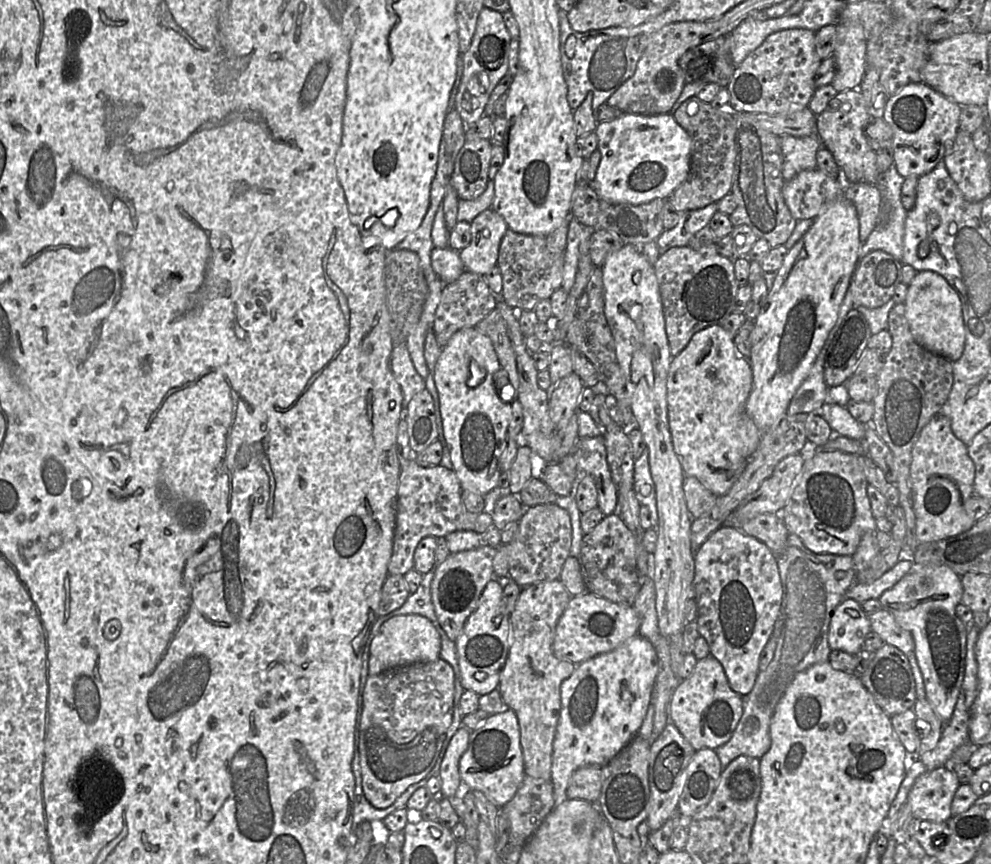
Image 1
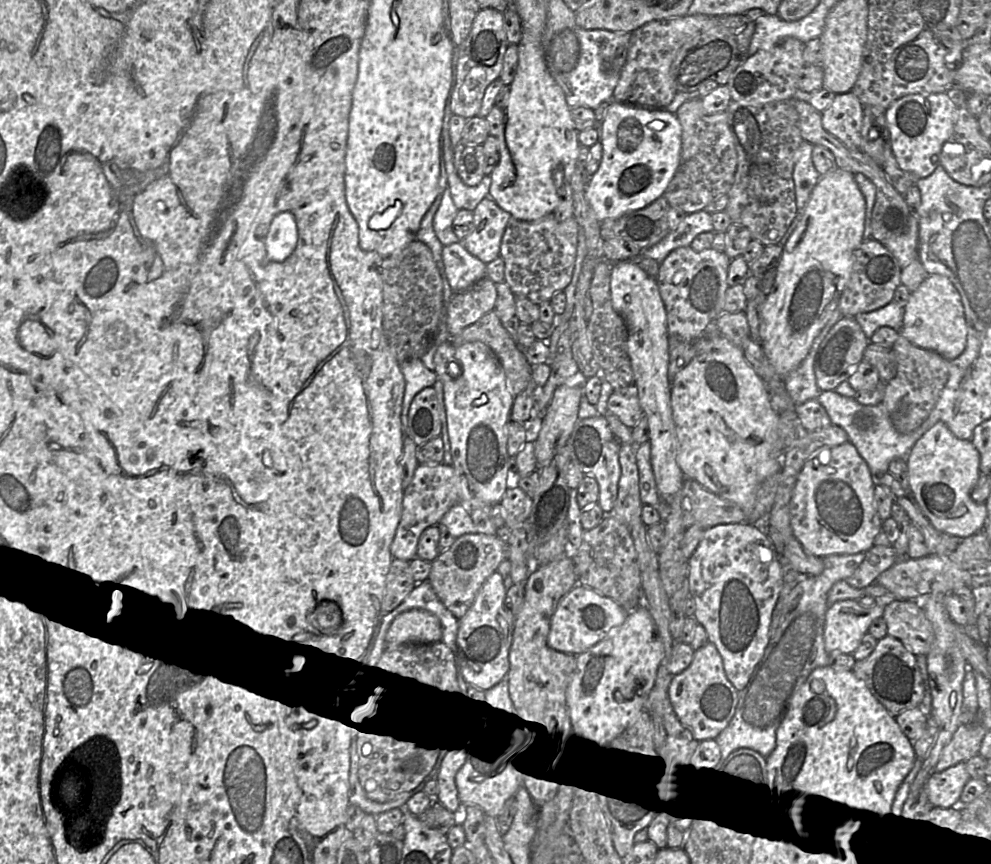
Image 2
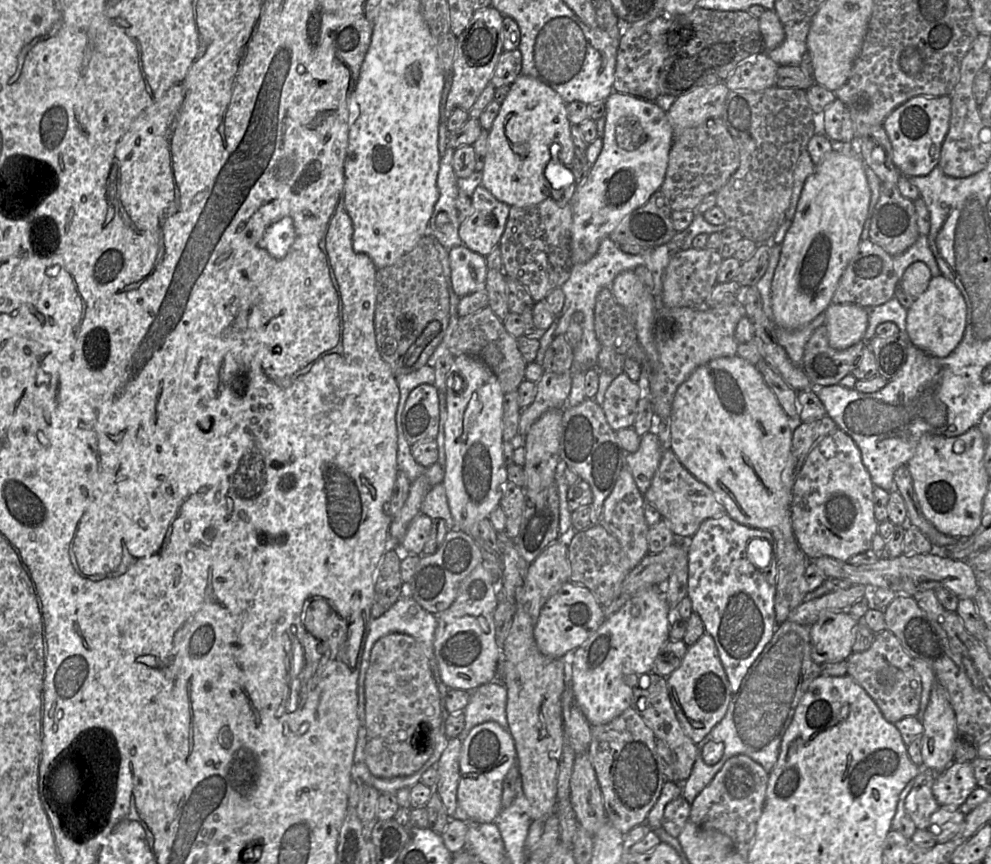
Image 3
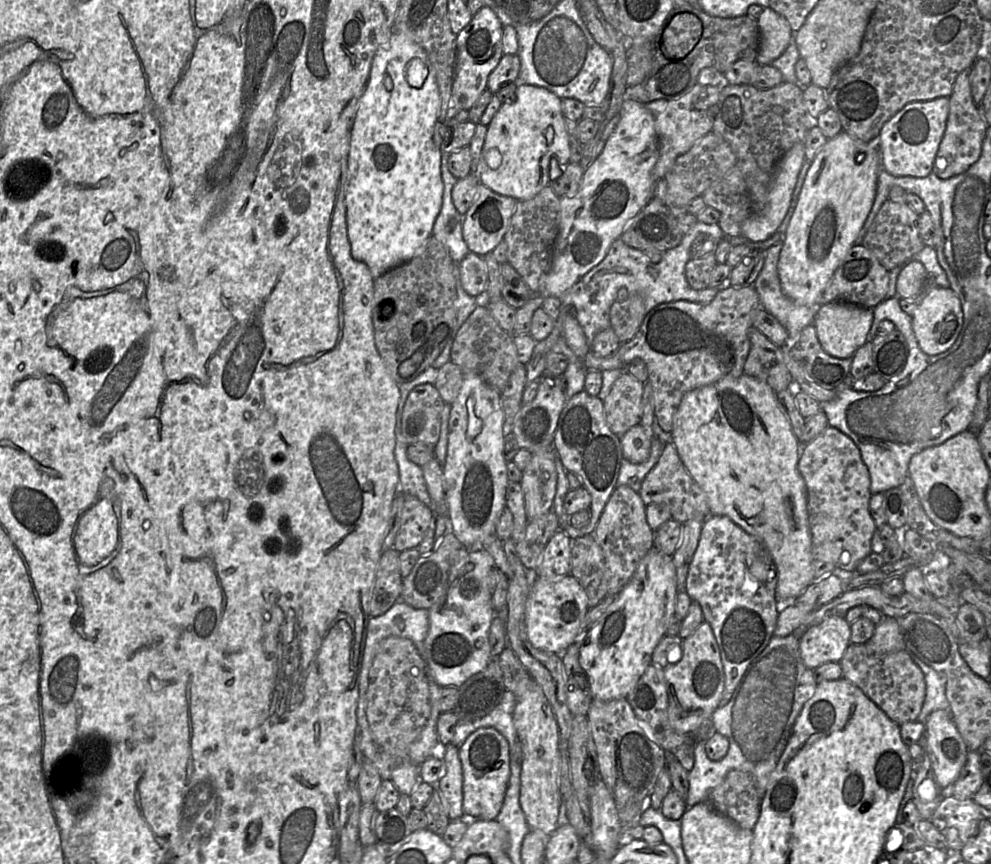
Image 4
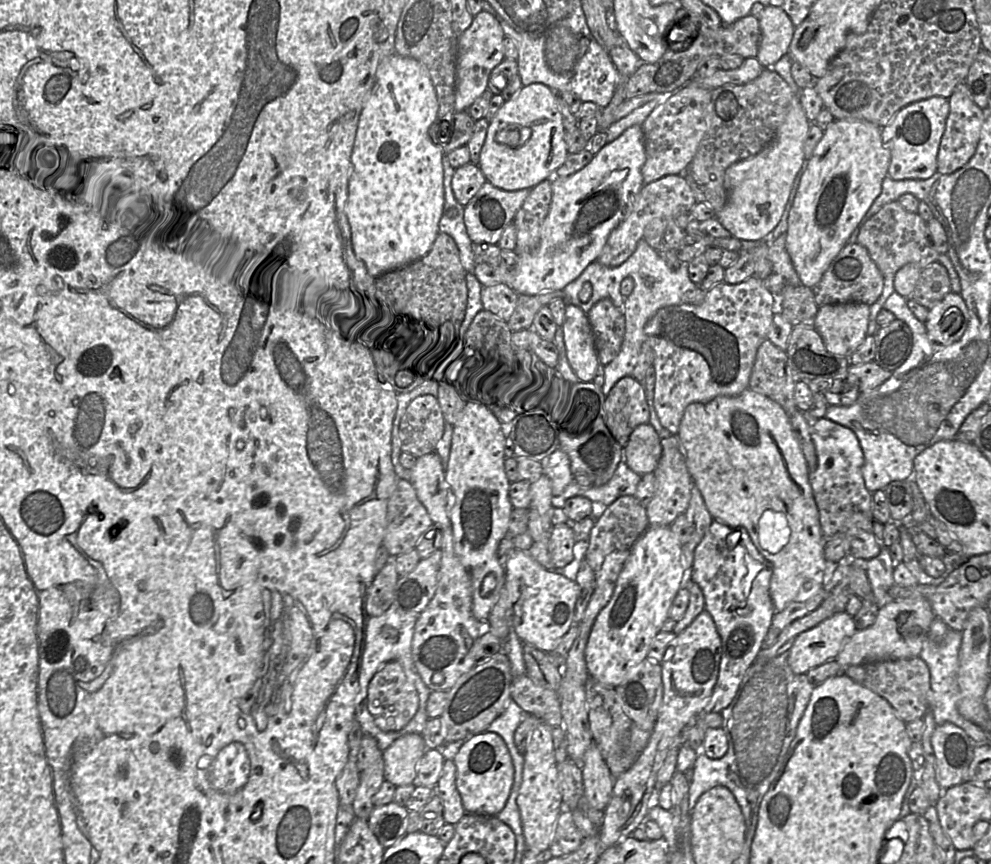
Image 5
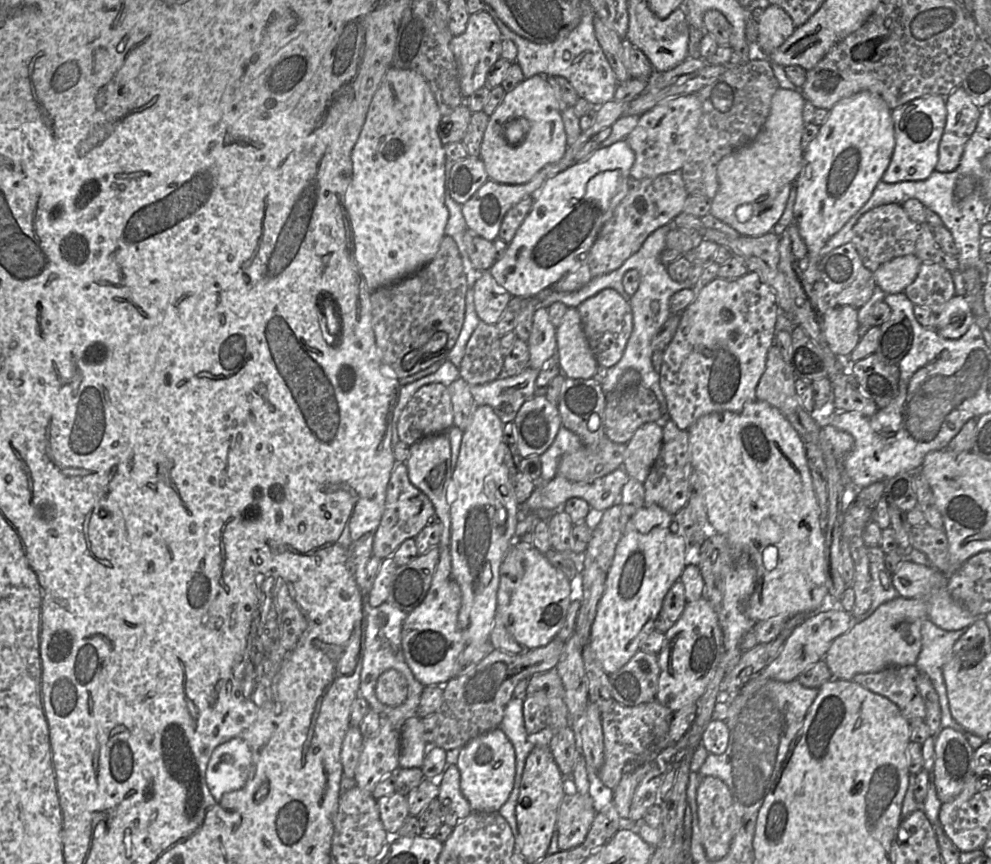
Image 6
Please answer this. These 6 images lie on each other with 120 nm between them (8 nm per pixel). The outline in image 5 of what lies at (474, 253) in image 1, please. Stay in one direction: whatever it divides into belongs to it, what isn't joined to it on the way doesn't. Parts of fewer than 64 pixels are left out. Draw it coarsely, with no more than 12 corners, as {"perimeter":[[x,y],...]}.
{"perimeter":[[486,181],[464,206],[470,240],[498,244],[530,190]]}

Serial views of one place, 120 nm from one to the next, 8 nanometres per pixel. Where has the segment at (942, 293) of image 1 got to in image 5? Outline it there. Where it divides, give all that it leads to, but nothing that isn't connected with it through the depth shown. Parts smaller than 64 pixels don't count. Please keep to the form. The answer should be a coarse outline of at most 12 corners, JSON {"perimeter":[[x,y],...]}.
{"perimeter":[[959,293],[929,309],[924,322],[931,341],[950,345],[969,323]]}

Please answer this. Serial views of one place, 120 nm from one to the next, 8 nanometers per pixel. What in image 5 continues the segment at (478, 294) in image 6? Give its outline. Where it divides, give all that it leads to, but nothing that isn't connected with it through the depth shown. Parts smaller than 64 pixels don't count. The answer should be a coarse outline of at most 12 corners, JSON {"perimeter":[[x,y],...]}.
{"perimeter":[[505,283],[483,287],[482,309],[507,323],[519,294]]}

